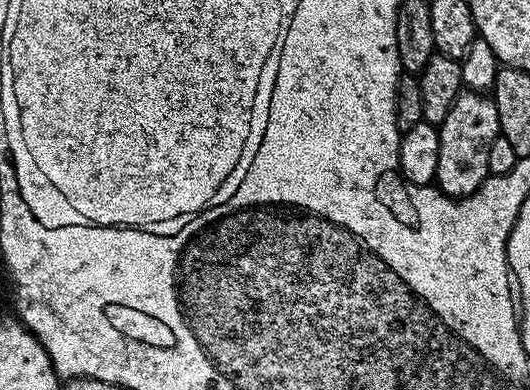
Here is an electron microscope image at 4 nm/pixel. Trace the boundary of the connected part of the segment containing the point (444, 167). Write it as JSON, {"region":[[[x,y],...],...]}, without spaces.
{"region":[[[464,89],[456,97],[454,107],[448,109],[448,117],[438,127],[440,157],[434,174],[438,190],[452,199],[462,199],[476,193],[480,185],[491,175],[488,169],[488,149],[500,133],[500,117],[489,94]]]}

